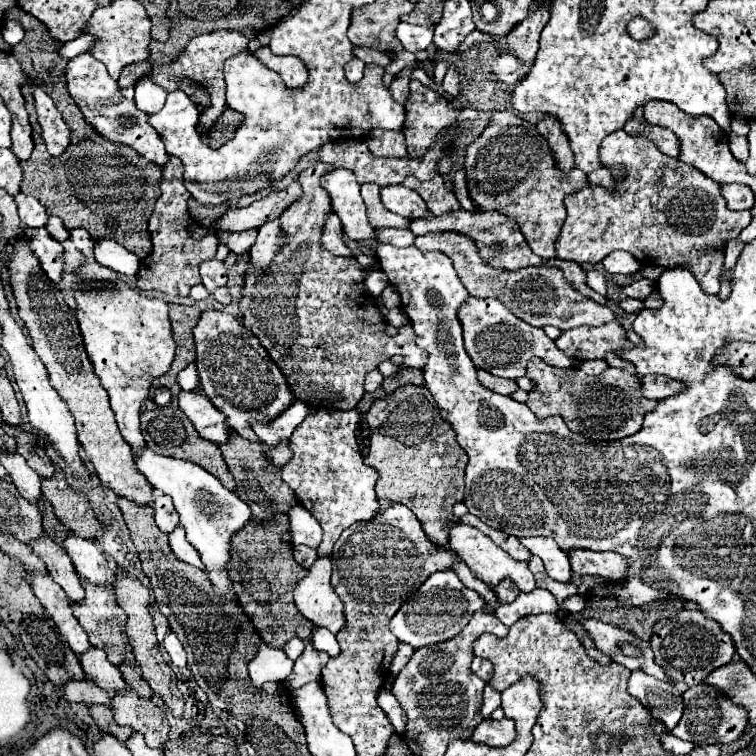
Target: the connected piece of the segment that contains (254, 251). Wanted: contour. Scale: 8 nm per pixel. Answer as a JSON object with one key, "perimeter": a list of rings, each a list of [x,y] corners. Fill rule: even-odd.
{"perimeter":[[[272,219],[266,225],[260,227],[258,239],[250,249],[250,265],[254,269],[264,269],[268,263],[274,259],[274,255],[282,247],[282,231],[280,231],[280,221]]]}

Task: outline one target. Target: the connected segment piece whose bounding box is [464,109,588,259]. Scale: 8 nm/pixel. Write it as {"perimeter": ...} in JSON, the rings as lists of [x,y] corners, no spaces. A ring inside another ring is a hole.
{"perimeter":[[[510,109],[492,113],[490,123],[468,145],[468,149],[464,153],[464,169],[466,169],[468,193],[472,195],[472,201],[476,203],[478,211],[498,211],[506,217],[516,219],[518,229],[522,231],[526,243],[530,245],[530,249],[536,255],[542,255],[544,259],[552,259],[556,255],[556,235],[560,233],[560,227],[566,219],[564,197],[588,185],[584,171],[580,171],[580,169],[574,169],[570,173],[558,171],[546,139],[542,139],[542,135],[538,135],[538,131],[536,131],[536,127],[532,127],[532,123],[528,123],[526,119],[522,119],[520,115],[516,115]]]}

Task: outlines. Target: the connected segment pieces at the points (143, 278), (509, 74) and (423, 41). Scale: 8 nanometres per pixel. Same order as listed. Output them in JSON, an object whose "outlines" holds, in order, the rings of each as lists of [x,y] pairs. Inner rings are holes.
{"outlines":[[[[170,157],[168,163],[162,167],[160,189],[162,189],[162,195],[158,197],[158,201],[154,205],[154,213],[148,223],[148,231],[152,235],[154,249],[140,263],[138,289],[140,291],[162,291],[166,295],[186,297],[190,293],[190,289],[200,283],[198,265],[204,259],[214,259],[218,239],[216,239],[216,235],[206,235],[202,241],[196,241],[190,237],[190,231],[188,231],[188,225],[192,223],[192,219],[188,215],[190,193],[184,187],[180,159]]],[[[506,51],[496,59],[496,63],[492,65],[492,73],[494,73],[494,77],[498,79],[498,81],[502,81],[502,83],[506,83],[508,87],[514,87],[514,85],[518,85],[524,77],[526,77],[526,73],[528,73],[528,69],[530,69],[532,65],[524,65],[524,63],[520,63],[514,55],[508,55]]],[[[400,23],[396,27],[396,37],[400,39],[402,47],[412,53],[428,49],[428,45],[432,43],[432,35],[434,35],[434,27],[420,27],[410,23]]]]}

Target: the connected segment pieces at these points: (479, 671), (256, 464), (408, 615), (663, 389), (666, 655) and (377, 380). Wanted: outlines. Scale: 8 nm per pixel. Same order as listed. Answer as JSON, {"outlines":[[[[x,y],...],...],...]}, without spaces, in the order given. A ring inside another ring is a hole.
{"outlines":[[[[476,657],[476,659],[472,661],[472,671],[474,671],[480,679],[484,679],[484,681],[488,683],[488,679],[492,677],[492,663],[486,661],[486,659]]],[[[232,431],[232,439],[228,439],[226,445],[220,445],[220,451],[236,481],[236,493],[252,509],[254,519],[268,521],[278,513],[288,513],[290,505],[296,503],[294,491],[280,477],[282,467],[268,463],[268,455],[264,455],[264,447],[260,443],[242,439],[240,435],[236,435],[236,431]]],[[[454,571],[432,573],[430,579],[392,617],[390,631],[398,637],[398,641],[408,643],[414,649],[424,645],[436,645],[458,635],[468,625],[472,613],[484,607],[486,601],[476,591],[464,587]]],[[[648,375],[642,377],[642,393],[646,399],[666,399],[668,395],[676,395],[684,383],[678,383],[676,379],[668,379],[666,375]]],[[[678,611],[672,619],[660,619],[654,625],[650,645],[654,649],[656,663],[666,671],[668,679],[682,681],[688,687],[698,685],[708,673],[726,665],[734,655],[734,643],[716,621],[706,619],[700,611]]],[[[374,369],[374,371],[370,371],[368,375],[366,375],[366,381],[364,381],[364,389],[368,391],[368,393],[372,393],[372,391],[376,391],[380,385],[382,385],[382,375],[380,375],[380,371],[378,369]]]]}

